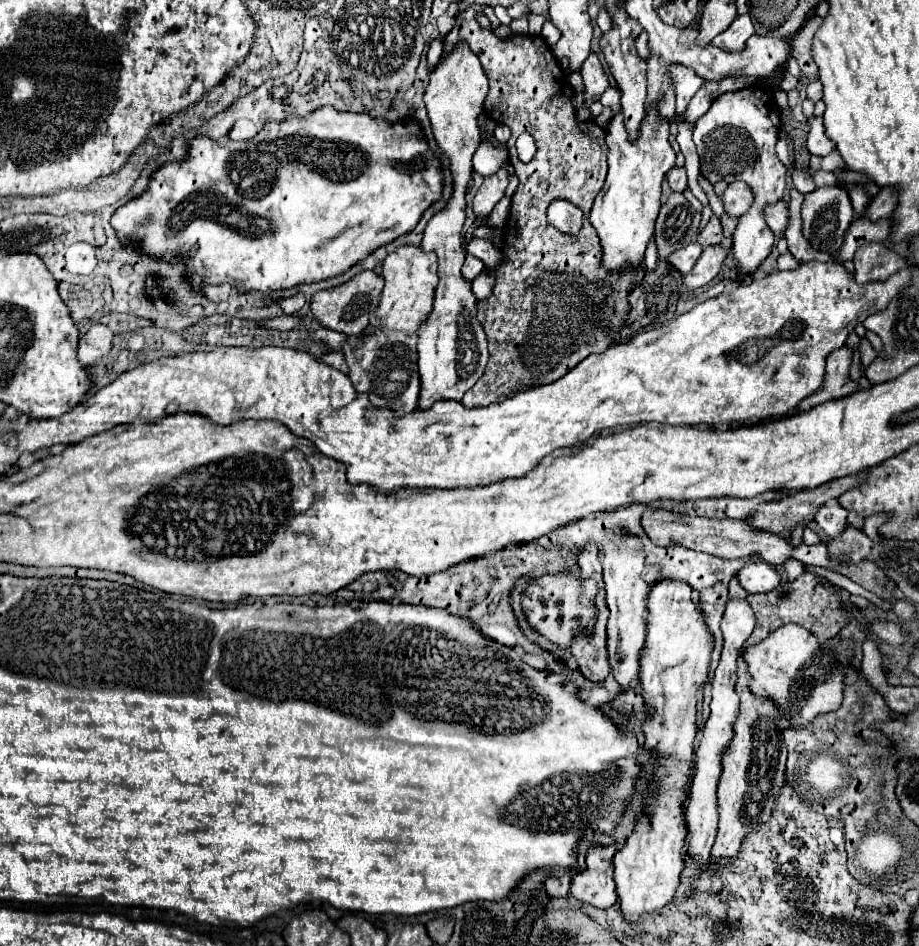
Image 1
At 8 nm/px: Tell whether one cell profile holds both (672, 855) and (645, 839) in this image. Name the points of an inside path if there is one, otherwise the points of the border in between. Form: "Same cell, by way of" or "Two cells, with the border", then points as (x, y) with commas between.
Same cell, by way of (654, 870), (646, 852)

